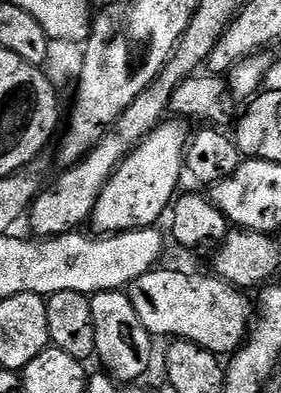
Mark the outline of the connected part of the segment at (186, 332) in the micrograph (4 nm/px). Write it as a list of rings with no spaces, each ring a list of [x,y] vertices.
[[[156,268],[145,272],[145,276],[137,276],[125,288],[129,304],[133,304],[133,312],[137,312],[141,324],[152,336],[163,337],[163,340],[182,340],[192,342],[209,352],[220,356],[230,356],[247,340],[253,325],[253,302],[238,286],[230,286],[221,278],[207,274],[186,274],[183,270],[163,270]]]

